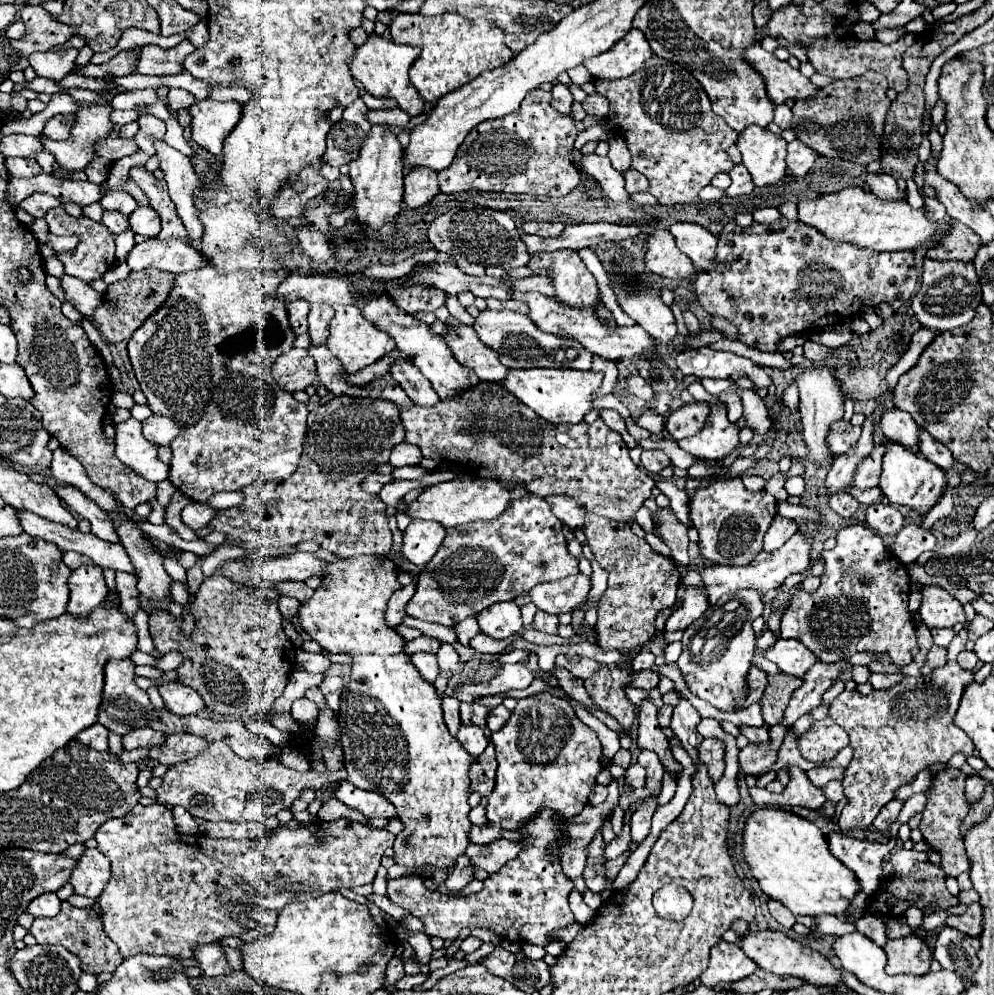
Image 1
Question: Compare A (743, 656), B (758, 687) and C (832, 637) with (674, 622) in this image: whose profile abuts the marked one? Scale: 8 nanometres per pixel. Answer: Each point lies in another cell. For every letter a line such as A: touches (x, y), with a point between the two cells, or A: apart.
A: touches (696, 619)
B: apart
C: apart

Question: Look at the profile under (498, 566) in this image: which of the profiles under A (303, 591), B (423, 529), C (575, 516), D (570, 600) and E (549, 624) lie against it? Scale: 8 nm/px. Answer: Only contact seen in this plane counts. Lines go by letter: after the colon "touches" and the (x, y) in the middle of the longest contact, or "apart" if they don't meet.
A: apart
B: touches (438, 549)
C: touches (553, 512)
D: touches (552, 581)
E: apart

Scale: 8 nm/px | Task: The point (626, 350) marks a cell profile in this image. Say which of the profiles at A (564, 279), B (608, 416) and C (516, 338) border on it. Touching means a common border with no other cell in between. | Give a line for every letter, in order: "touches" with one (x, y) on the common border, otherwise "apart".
A: touches (576, 307)
B: apart
C: touches (558, 335)

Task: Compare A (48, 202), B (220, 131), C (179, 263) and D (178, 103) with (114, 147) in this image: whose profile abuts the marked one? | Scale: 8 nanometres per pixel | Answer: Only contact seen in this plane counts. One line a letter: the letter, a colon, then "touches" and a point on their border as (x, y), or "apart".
A: apart
B: apart
C: apart
D: apart

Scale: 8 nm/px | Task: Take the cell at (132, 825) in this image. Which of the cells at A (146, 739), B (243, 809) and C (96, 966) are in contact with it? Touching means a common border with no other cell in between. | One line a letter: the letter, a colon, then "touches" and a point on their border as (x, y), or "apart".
A: apart
B: touches (164, 804)
C: touches (110, 939)

